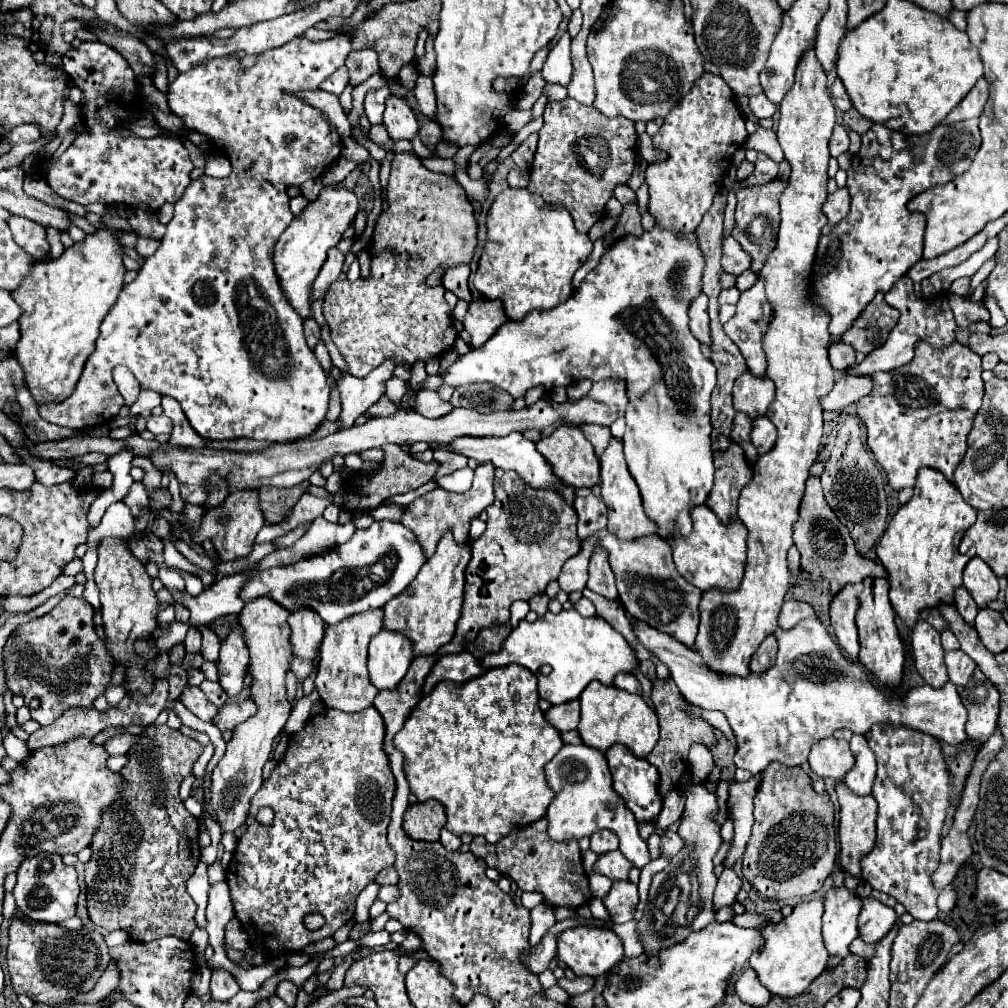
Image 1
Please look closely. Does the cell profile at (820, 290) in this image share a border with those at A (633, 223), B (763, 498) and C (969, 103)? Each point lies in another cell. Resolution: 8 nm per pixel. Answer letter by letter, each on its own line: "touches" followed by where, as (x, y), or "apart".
A: apart
B: touches (812, 292)
C: touches (960, 121)

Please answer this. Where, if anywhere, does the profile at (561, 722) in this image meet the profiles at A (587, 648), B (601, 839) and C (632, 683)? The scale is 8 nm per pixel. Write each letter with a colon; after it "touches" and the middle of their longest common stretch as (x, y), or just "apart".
A: touches (565, 701)
B: apart
C: apart

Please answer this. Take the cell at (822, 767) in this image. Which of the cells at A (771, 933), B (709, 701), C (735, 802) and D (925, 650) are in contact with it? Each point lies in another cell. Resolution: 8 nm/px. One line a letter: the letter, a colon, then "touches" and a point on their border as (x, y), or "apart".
A: apart
B: touches (814, 744)
C: apart
D: apart

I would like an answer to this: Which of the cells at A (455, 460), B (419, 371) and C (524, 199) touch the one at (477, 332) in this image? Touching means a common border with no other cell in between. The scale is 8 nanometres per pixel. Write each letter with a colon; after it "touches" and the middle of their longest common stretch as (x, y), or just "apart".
A: apart
B: apart
C: touches (500, 301)

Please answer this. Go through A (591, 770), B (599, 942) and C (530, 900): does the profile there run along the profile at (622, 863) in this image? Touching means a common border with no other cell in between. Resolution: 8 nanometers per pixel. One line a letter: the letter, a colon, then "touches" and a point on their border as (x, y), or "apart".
A: touches (625, 857)
B: apart
C: apart

